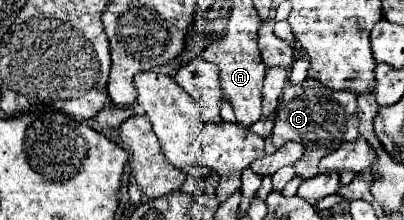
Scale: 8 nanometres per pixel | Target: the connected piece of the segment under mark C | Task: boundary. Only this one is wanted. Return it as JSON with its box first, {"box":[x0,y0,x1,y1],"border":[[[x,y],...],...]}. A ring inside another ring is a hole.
{"box":[272,79,358,179],"border":[[[306,79],[302,85],[290,85],[284,91],[274,119],[272,143],[276,149],[282,147],[282,143],[286,141],[296,141],[306,147],[304,157],[294,165],[294,175],[302,179],[316,177],[320,173],[318,163],[322,157],[326,157],[330,151],[336,151],[342,143],[354,141],[358,137],[358,115],[354,105],[356,105],[356,95],[326,91],[320,109],[320,83],[314,79]],[[346,111],[354,111],[354,113],[346,113]]]}

